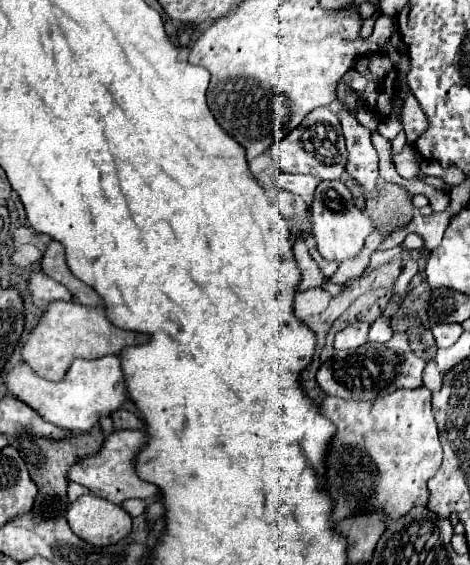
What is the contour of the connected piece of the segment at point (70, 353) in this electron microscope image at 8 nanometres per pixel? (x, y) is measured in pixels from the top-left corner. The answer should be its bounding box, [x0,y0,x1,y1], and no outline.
[23,300,151,380]

